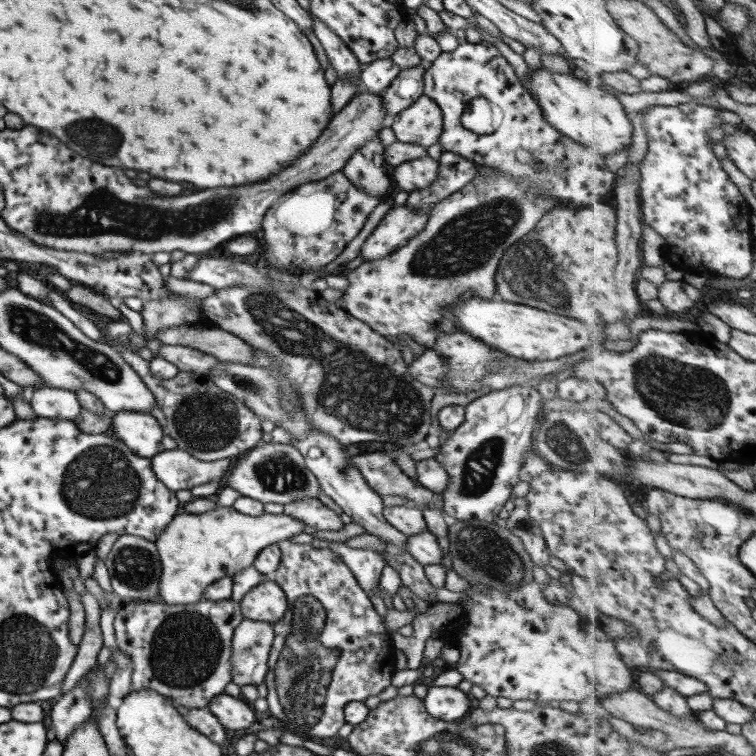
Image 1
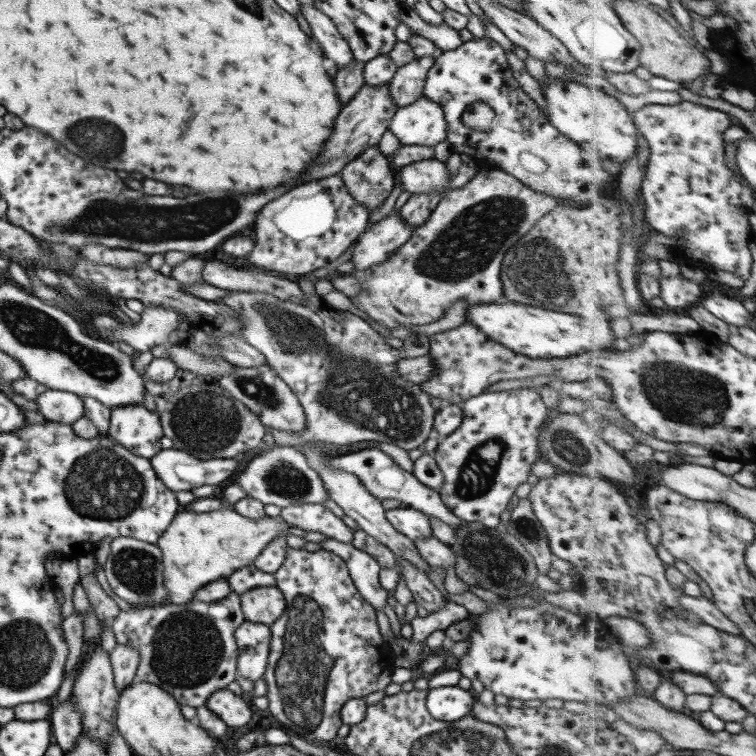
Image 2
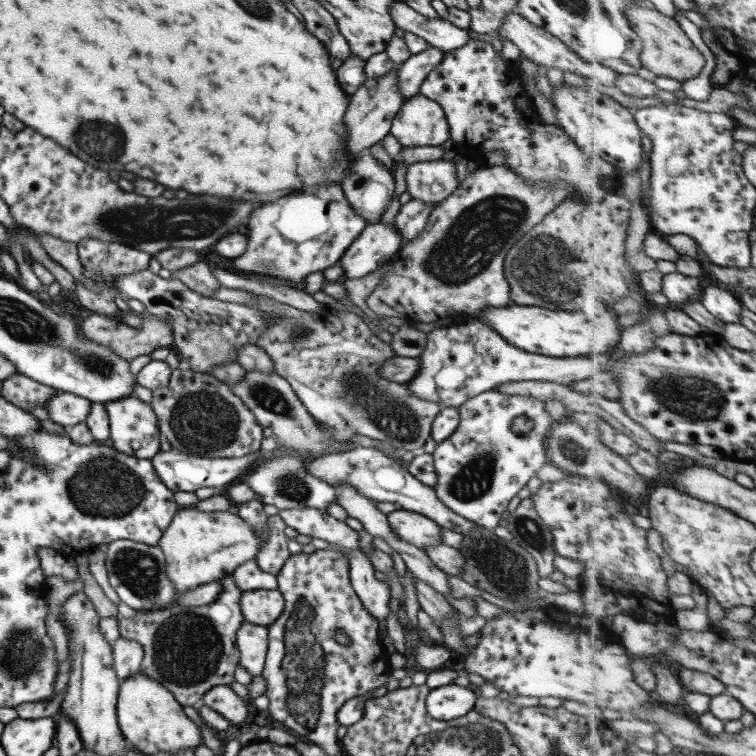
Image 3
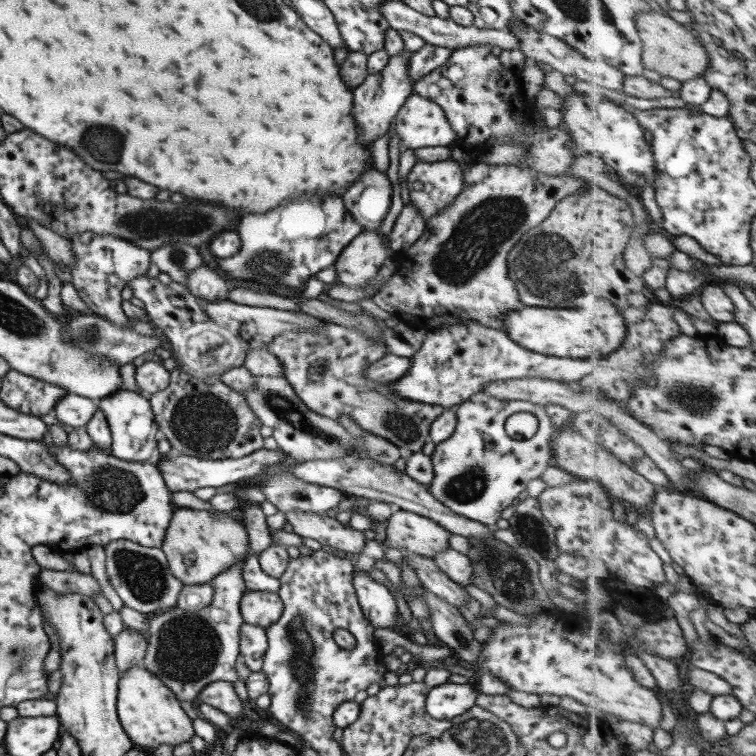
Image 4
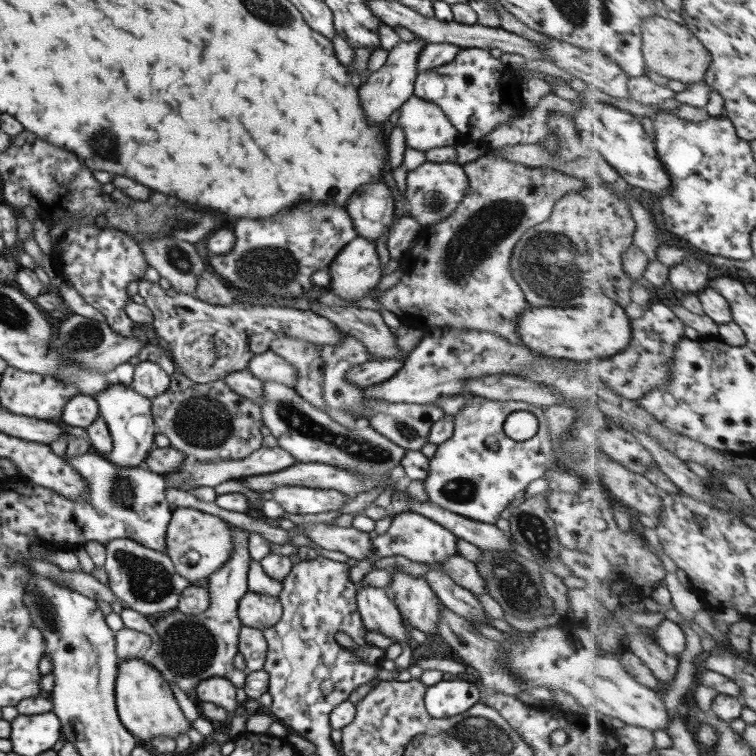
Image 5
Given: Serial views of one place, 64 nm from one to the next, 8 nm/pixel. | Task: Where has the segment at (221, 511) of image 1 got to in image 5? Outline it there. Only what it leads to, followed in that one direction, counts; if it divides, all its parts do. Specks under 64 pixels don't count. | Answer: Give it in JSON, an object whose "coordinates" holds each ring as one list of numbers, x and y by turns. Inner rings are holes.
{"coordinates":[[172,508,172,516,167,527,167,556,174,564,174,572,186,578,190,584,210,578,220,570,234,554,234,526,218,516,192,508]]}

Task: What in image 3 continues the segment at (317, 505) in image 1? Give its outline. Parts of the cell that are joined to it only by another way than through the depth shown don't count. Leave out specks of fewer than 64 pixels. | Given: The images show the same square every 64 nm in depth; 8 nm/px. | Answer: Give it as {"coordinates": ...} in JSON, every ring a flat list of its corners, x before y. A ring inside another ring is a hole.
{"coordinates":[[295,507,280,510,278,516,282,518,285,526,293,528,302,535,327,541,335,548,347,551,360,548,358,531,350,529,345,522,330,516,326,509]]}

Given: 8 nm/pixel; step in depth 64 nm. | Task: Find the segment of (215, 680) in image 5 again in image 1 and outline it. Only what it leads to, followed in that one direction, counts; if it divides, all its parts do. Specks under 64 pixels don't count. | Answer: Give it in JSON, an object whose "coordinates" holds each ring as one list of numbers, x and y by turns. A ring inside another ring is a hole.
{"coordinates":[[227,693,219,694,209,702,208,708,218,720,230,730,246,734,246,729,254,722,254,711,242,697]]}

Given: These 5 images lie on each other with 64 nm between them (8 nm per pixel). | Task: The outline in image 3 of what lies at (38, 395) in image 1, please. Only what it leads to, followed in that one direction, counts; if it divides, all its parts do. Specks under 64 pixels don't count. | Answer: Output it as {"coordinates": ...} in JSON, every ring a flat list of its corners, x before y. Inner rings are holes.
{"coordinates":[[57,391,46,403,50,418,65,428,80,422,85,422,91,411,91,400,76,396,76,394]]}

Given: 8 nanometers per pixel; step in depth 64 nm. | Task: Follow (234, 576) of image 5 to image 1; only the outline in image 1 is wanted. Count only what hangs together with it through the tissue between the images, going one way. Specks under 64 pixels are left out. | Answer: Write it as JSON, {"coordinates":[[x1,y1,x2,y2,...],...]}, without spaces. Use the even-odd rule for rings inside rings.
{"coordinates":[[202,599,191,605,132,601,121,605,115,618,116,644,133,662,132,691,152,689,186,708,201,709,231,682,232,638,243,618,235,600]]}

